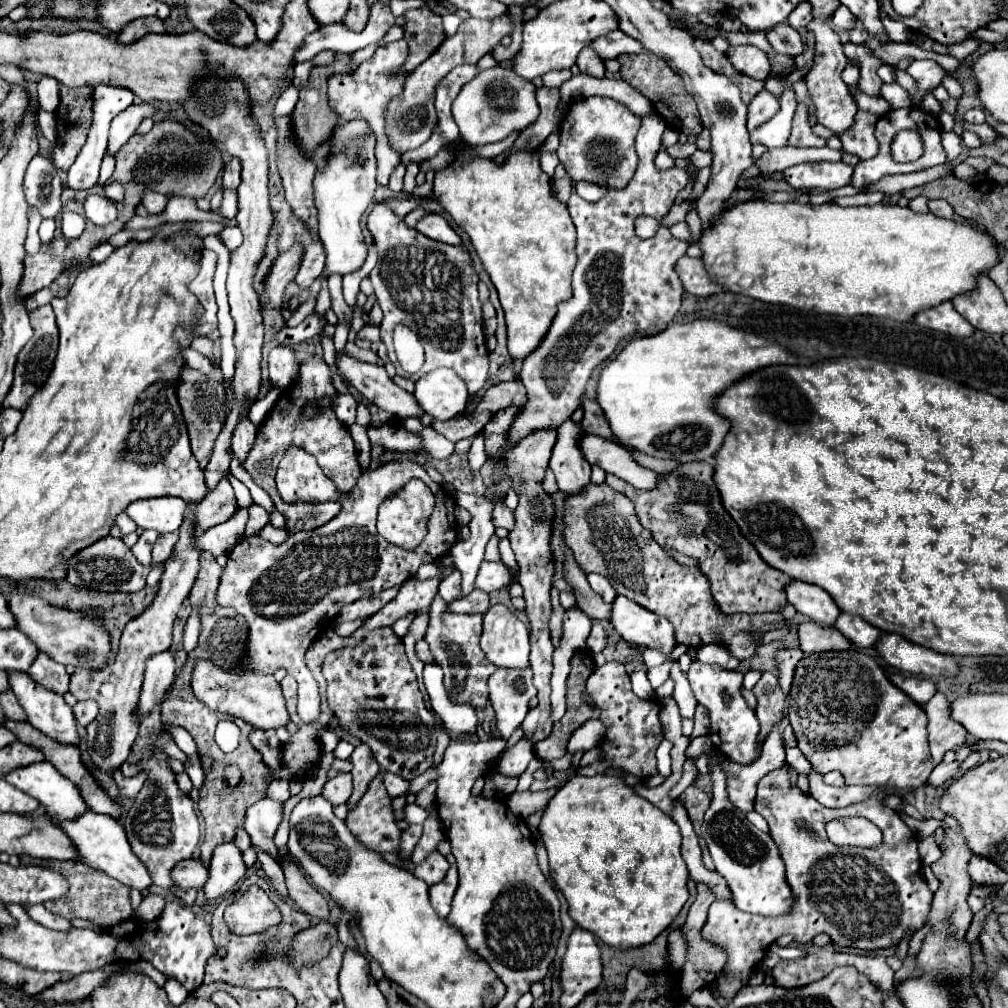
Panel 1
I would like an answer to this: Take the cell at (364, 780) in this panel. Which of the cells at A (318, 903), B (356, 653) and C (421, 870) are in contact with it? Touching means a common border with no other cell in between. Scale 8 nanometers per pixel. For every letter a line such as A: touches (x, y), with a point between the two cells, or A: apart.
A: apart
B: touches (372, 754)
C: apart

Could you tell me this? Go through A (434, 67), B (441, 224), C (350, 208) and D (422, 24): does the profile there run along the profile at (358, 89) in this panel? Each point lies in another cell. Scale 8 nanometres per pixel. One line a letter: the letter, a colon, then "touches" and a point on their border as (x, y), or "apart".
A: touches (384, 119)
B: apart
C: touches (374, 146)
D: touches (407, 56)

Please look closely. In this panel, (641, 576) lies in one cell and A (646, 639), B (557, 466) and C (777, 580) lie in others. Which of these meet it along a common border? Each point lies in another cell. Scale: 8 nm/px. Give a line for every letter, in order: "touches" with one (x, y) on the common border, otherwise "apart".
A: touches (653, 612)
B: touches (582, 490)
C: touches (724, 612)

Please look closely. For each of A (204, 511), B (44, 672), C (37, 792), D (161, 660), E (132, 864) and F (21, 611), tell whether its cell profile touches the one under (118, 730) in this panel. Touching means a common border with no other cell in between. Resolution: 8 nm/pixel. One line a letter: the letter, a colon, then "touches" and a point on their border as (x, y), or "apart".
A: touches (191, 523)
B: touches (68, 682)
C: apart
D: touches (142, 681)
E: apart
F: touches (93, 669)

